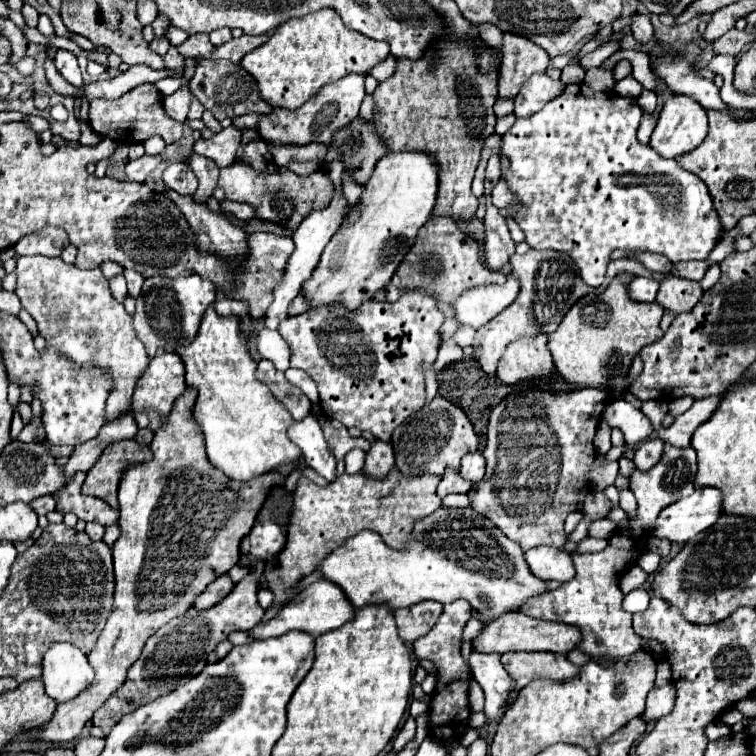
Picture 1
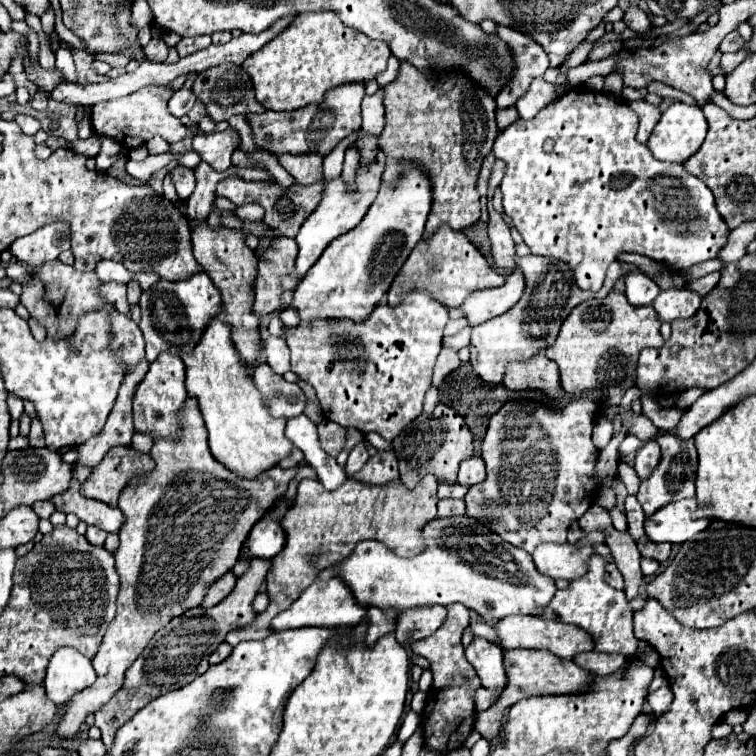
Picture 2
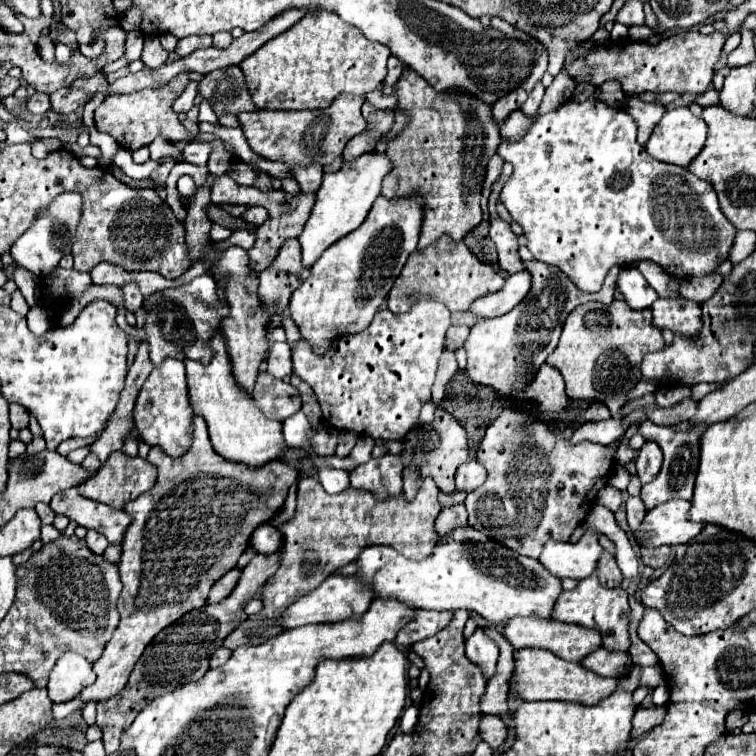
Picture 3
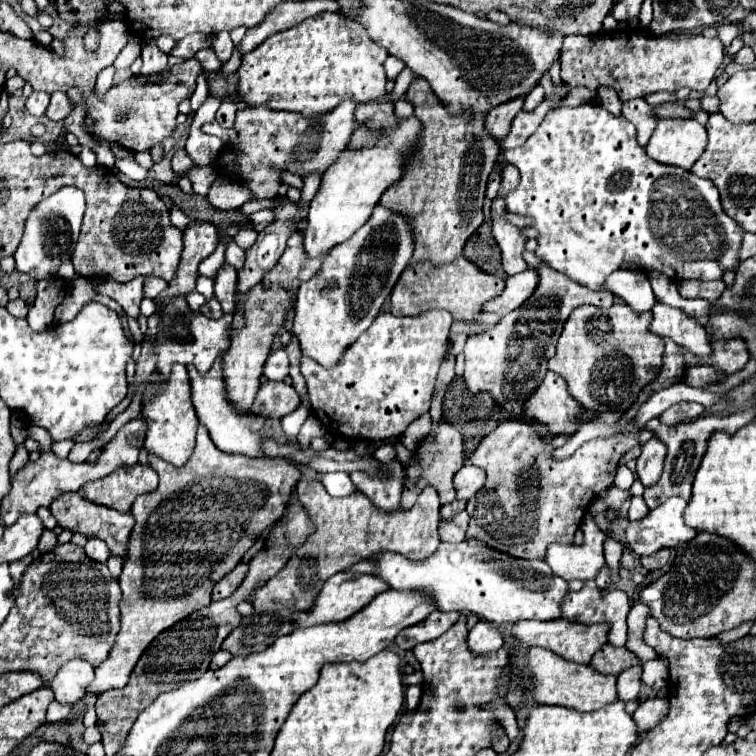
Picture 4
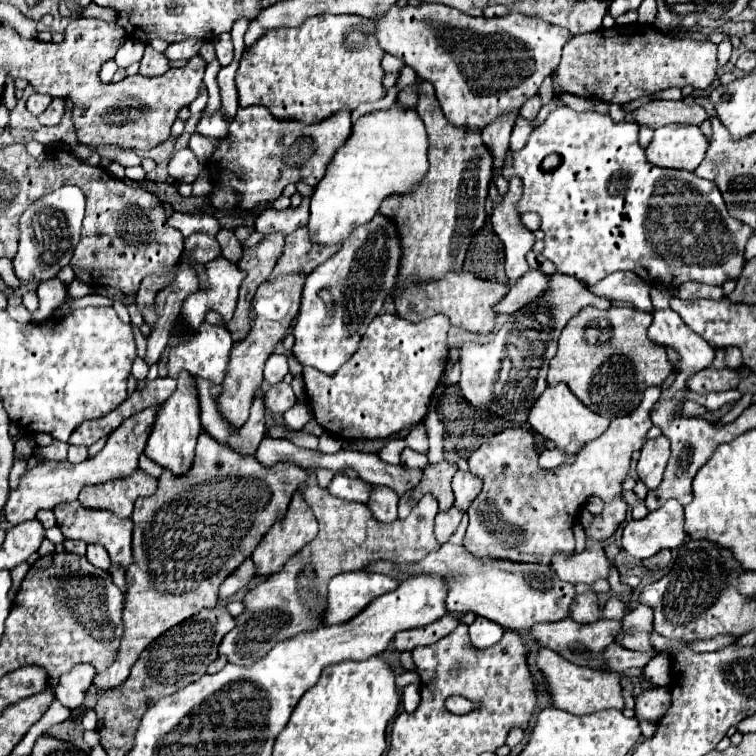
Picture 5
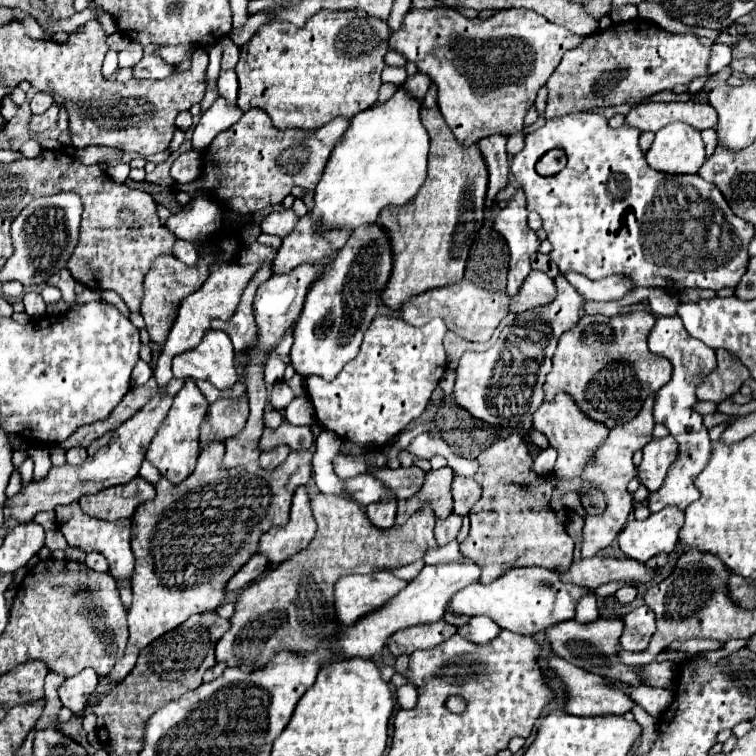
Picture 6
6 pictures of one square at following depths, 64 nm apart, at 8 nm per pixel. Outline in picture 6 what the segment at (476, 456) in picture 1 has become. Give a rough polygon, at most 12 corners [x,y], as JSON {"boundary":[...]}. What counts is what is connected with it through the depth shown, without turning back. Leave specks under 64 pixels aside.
{"boundary":[[474,478],[452,482],[454,514],[468,516],[480,498]]}

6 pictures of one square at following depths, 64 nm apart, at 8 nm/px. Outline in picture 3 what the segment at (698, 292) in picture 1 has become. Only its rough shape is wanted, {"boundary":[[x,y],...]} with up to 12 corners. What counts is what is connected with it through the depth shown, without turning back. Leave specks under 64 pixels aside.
{"boundary":[[658,298],[652,324],[686,338],[702,330],[698,302]]}

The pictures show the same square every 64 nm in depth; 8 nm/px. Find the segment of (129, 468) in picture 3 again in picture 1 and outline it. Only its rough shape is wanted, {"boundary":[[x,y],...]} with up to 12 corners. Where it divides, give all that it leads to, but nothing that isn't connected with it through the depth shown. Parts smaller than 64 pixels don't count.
{"boundary":[[136,440],[110,444],[88,470],[82,494],[116,510],[122,474],[150,448]]}

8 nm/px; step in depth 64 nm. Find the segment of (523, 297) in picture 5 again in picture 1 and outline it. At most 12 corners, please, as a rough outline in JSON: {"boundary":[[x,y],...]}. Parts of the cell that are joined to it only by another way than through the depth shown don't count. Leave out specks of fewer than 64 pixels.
{"boundary":[[514,276],[502,286],[476,286],[454,304],[472,328],[508,308],[520,292]]}

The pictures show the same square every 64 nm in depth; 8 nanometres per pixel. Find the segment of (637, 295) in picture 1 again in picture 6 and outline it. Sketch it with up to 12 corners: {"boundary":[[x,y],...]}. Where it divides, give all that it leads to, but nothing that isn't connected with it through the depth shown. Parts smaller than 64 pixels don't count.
{"boundary":[[562,274],[584,300],[620,300],[630,278]]}

